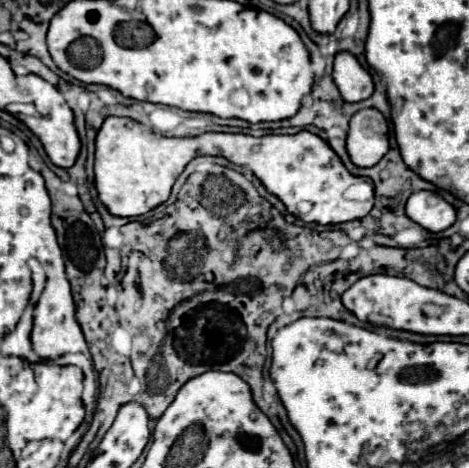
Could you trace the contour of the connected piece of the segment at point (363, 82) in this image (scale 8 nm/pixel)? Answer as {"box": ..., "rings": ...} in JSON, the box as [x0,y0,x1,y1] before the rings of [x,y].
{"box":[333,53,373,103],"rings":[[[337,53],[333,65],[333,81],[347,103],[363,101],[373,93],[373,79],[351,53]]]}

